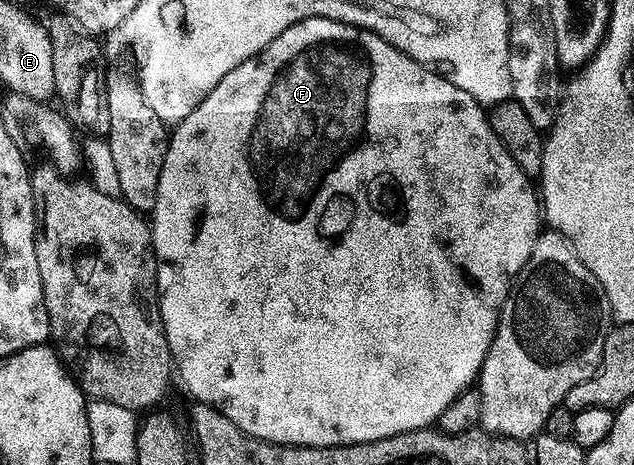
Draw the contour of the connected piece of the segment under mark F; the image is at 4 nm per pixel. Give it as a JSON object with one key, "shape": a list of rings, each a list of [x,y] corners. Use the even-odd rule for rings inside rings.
{"shape":[[[313,16],[313,17],[312,17],[312,18],[308,18],[308,19],[307,19],[307,20],[301,20],[301,21],[300,21],[300,22],[296,22],[296,23],[295,23],[295,24],[293,24],[293,25],[292,25],[292,26],[288,26],[288,27],[287,27],[287,28],[286,28],[286,29],[285,29],[285,30],[284,30],[284,34],[280,34],[280,35],[279,35],[279,36],[277,36],[277,37],[276,37],[276,38],[272,38],[272,42],[268,42],[268,46],[264,46],[264,50],[260,50],[260,54],[256,54],[256,55],[255,55],[255,56],[253,56],[253,57],[252,57],[252,58],[248,58],[248,59],[247,59],[247,60],[245,60],[245,61],[244,61],[244,62],[240,62],[240,66],[236,66],[236,70],[232,70],[232,71],[231,71],[231,72],[229,72],[229,73],[228,73],[228,74],[224,74],[224,78],[220,78],[220,82],[219,82],[219,83],[218,83],[218,84],[217,84],[217,85],[216,85],[216,86],[215,86],[215,87],[214,87],[214,89],[213,89],[213,90],[211,90],[211,91],[210,91],[210,92],[209,92],[209,93],[208,93],[208,94],[207,94],[207,95],[206,95],[206,97],[205,97],[205,98],[203,98],[203,99],[202,99],[202,101],[201,101],[201,102],[200,102],[200,106],[196,106],[196,110],[192,110],[192,114],[188,114],[188,118],[184,118],[184,119],[183,119],[183,120],[182,120],[182,121],[180,121],[180,122],[179,122],[179,123],[178,123],[178,125],[177,125],[177,126],[176,126],[176,127],[175,127],[175,128],[174,128],[174,129],[173,129],[173,131],[171,131],[171,132],[170,132],[170,133],[169,133],[169,136],[168,136],[168,139],[169,139],[169,141],[170,141],[170,145],[169,145],[169,146],[168,146],[168,150],[167,150],[167,151],[166,151],[166,157],[165,157],[165,158],[164,158],[164,166],[163,166],[163,167],[162,167],[162,169],[161,169],[161,170],[160,170],[160,186],[159,186],[159,187],[158,187],[158,193],[157,193],[157,194],[156,194],[156,206],[155,206],[155,207],[154,207],[154,210],[153,210],[153,213],[152,213],[152,235],[153,235],[153,238],[154,238],[154,256],[155,256],[155,257],[156,257],[156,259],[158,259],[158,291],[159,291],[159,293],[160,293],[160,295],[159,295],[159,298],[158,298],[158,308],[159,308],[159,310],[160,310],[160,311],[162,311],[162,321],[163,321],[163,322],[164,322],[164,334],[165,334],[165,335],[166,335],[166,337],[167,337],[167,338],[168,338],[168,346],[169,346],[169,347],[170,347],[170,359],[171,359],[171,361],[172,361],[172,364],[173,364],[173,367],[174,367],[174,368],[175,368],[175,369],[176,369],[176,376],[177,376],[177,379],[178,379],[178,376],[179,376],[179,378],[180,378],[180,379],[182,379],[182,384],[183,384],[183,386],[184,386],[184,387],[186,387],[186,388],[187,388],[187,390],[188,390],[188,391],[190,391],[190,392],[191,392],[191,394],[192,394],[192,395],[194,395],[194,397],[193,397],[193,399],[194,399],[194,400],[195,400],[195,401],[197,401],[197,403],[199,403],[199,404],[210,404],[210,405],[211,405],[211,406],[213,406],[213,408],[215,408],[215,409],[216,409],[216,410],[220,410],[220,411],[221,411],[221,412],[223,412],[223,413],[224,413],[224,415],[225,415],[225,416],[227,416],[227,418],[229,418],[229,420],[231,420],[231,421],[232,421],[232,422],[236,422],[236,426],[240,426],[240,430],[244,430],[244,431],[245,431],[245,432],[246,432],[246,433],[247,433],[247,434],[248,434],[248,435],[249,435],[249,436],[255,436],[255,437],[256,437],[256,438],[260,438],[260,439],[261,439],[261,440],[267,440],[267,441],[268,441],[268,442],[276,442],[276,443],[277,443],[277,444],[299,444],[299,445],[300,445],[300,446],[312,446],[312,447],[313,447],[313,448],[335,448],[335,447],[336,447],[336,446],[344,446],[344,445],[345,445],[345,444],[367,444],[367,443],[368,443],[368,442],[372,442],[372,441],[373,441],[373,440],[383,440],[383,439],[384,439],[384,438],[388,438],[388,437],[389,437],[389,436],[395,436],[395,435],[396,435],[396,434],[404,434],[404,433],[405,433],[405,432],[411,432],[411,431],[412,431],[412,430],[416,430],[416,429],[417,429],[417,428],[429,428],[429,427],[431,427],[431,425],[433,425],[433,424],[434,424],[434,423],[435,423],[435,421],[437,421],[437,418],[438,418],[438,416],[439,416],[439,415],[440,415],[440,414],[444,414],[444,406],[448,406],[448,402],[452,402],[452,398],[456,398],[456,397],[457,397],[457,396],[459,396],[459,395],[460,395],[460,394],[461,394],[461,393],[462,393],[462,392],[463,392],[463,391],[464,391],[464,389],[465,389],[465,388],[469,388],[469,387],[471,387],[471,385],[473,385],[473,384],[474,384],[474,383],[475,383],[475,381],[477,381],[477,379],[478,379],[478,377],[479,377],[479,375],[480,375],[480,373],[481,373],[481,370],[482,370],[482,363],[483,363],[483,362],[484,362],[484,358],[485,358],[485,357],[486,357],[486,355],[487,355],[487,354],[488,354],[488,350],[489,350],[489,349],[490,349],[490,343],[491,343],[491,342],[492,342],[492,338],[493,338],[493,337],[494,337],[494,331],[495,331],[495,330],[496,330],[496,326],[497,326],[497,325],[498,325],[498,313],[499,313],[499,312],[501,312],[501,311],[502,311],[502,304],[503,304],[503,303],[504,303],[504,301],[505,301],[505,300],[506,300],[506,296],[507,296],[507,295],[508,295],[508,294],[509,294],[509,292],[510,292],[510,285],[511,285],[511,283],[512,283],[512,281],[513,281],[513,279],[514,279],[514,277],[515,277],[515,276],[517,276],[517,275],[518,275],[518,271],[519,271],[519,270],[521,270],[521,268],[522,268],[522,267],[523,267],[523,266],[524,266],[524,262],[528,262],[528,254],[532,254],[532,246],[536,246],[536,238],[537,238],[537,237],[538,237],[538,234],[539,234],[539,231],[540,231],[540,229],[541,229],[541,228],[542,228],[542,227],[543,227],[543,224],[544,224],[544,216],[543,216],[543,213],[542,213],[542,212],[541,212],[541,211],[540,211],[540,196],[539,196],[539,193],[538,193],[538,192],[537,192],[537,191],[536,191],[536,188],[535,188],[535,185],[534,185],[534,188],[533,188],[533,186],[532,186],[532,185],[530,185],[530,184],[533,184],[533,183],[532,183],[532,180],[531,180],[531,177],[528,177],[528,176],[526,176],[526,175],[525,175],[525,174],[524,174],[524,170],[520,170],[520,166],[516,166],[516,162],[512,162],[512,154],[508,154],[508,150],[504,150],[504,146],[503,146],[503,145],[502,145],[502,143],[501,143],[501,142],[500,142],[500,138],[496,138],[496,134],[495,134],[495,133],[494,133],[494,131],[493,131],[493,130],[492,130],[492,126],[491,126],[491,125],[490,125],[490,118],[489,118],[489,115],[488,115],[488,112],[487,112],[487,109],[486,109],[486,108],[485,108],[485,107],[483,107],[483,105],[481,105],[481,104],[478,104],[478,103],[477,103],[477,102],[476,102],[476,98],[472,98],[472,94],[468,94],[468,93],[467,93],[467,92],[466,92],[466,91],[465,91],[465,90],[460,90],[460,86],[452,86],[452,82],[448,82],[448,78],[444,78],[444,77],[443,77],[443,76],[441,76],[441,75],[440,75],[440,74],[436,74],[436,73],[435,73],[435,72],[433,72],[433,70],[431,70],[431,69],[430,69],[430,68],[429,68],[429,67],[428,67],[428,66],[424,66],[424,65],[423,65],[423,64],[421,64],[421,63],[420,63],[420,62],[416,62],[416,61],[415,61],[415,60],[413,60],[413,58],[411,58],[411,56],[409,56],[409,55],[408,55],[408,54],[404,54],[404,53],[403,53],[403,52],[401,52],[401,51],[400,51],[400,50],[396,50],[396,46],[392,46],[392,45],[391,45],[391,44],[389,44],[389,43],[388,43],[388,42],[384,42],[384,38],[380,38],[380,37],[379,37],[379,36],[378,36],[378,35],[376,35],[376,33],[375,33],[375,32],[370,32],[370,31],[369,31],[369,30],[368,30],[368,29],[367,29],[367,28],[357,28],[357,27],[356,27],[356,26],[352,26],[352,25],[351,25],[351,24],[345,24],[345,23],[344,23],[344,22],[336,22],[336,21],[335,21],[335,20],[329,20],[329,19],[328,19],[328,18],[320,18],[320,17],[319,17],[319,16]]]}

